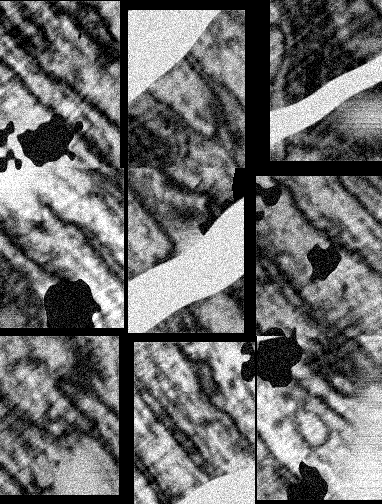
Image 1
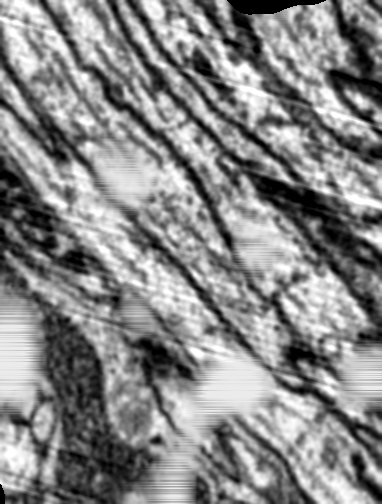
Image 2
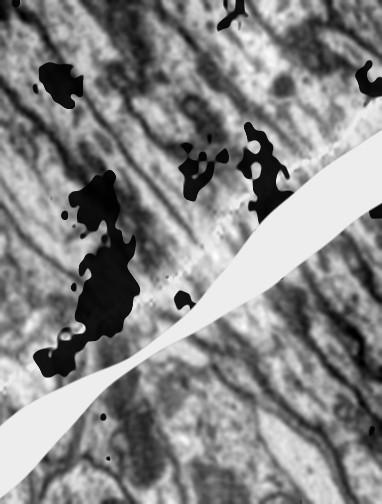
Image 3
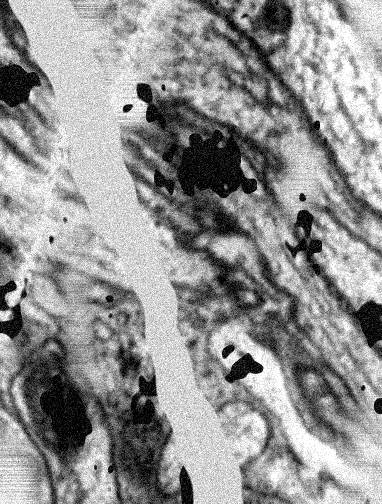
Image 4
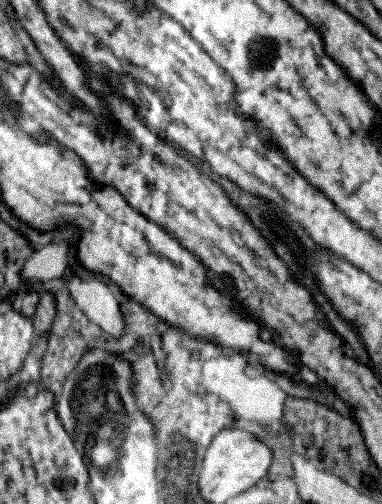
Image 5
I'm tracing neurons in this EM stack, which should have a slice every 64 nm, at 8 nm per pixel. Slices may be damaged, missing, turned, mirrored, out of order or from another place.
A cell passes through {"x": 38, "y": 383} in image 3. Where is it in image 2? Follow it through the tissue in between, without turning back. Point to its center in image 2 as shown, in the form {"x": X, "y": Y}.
{"x": 12, "y": 457}

